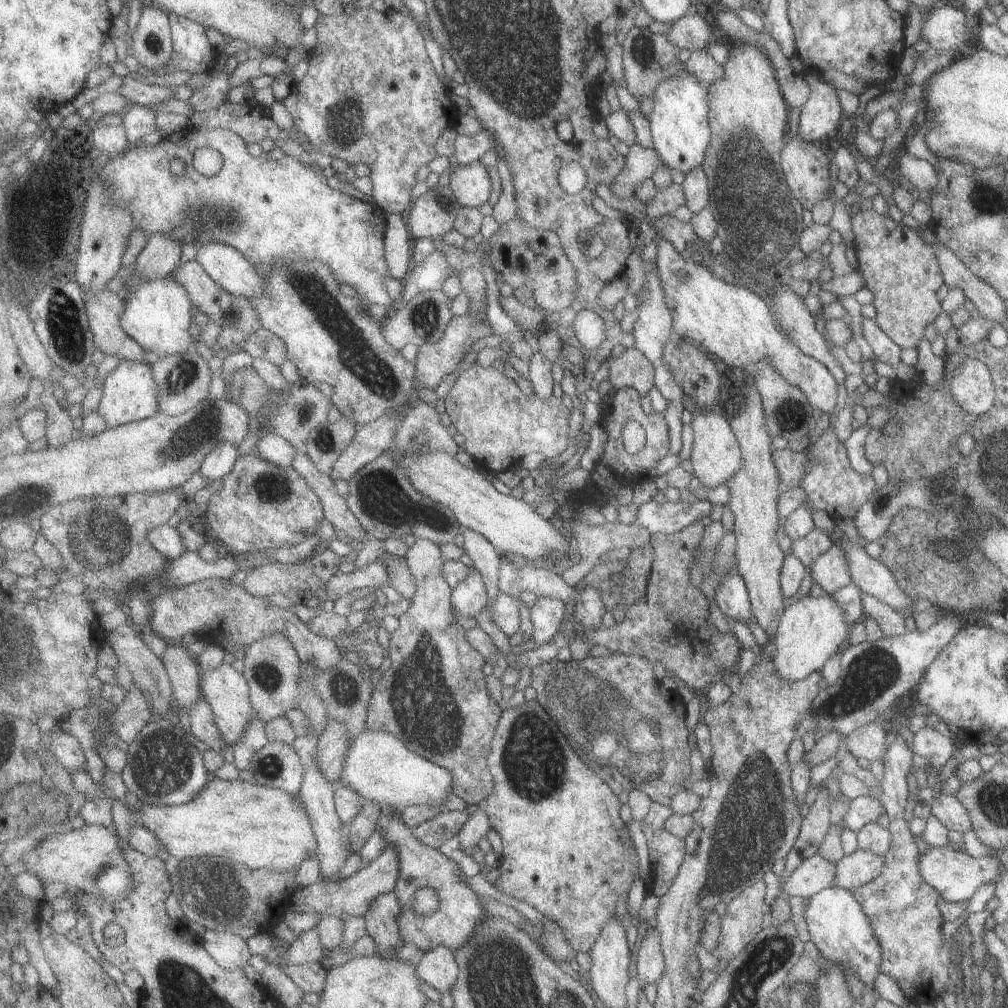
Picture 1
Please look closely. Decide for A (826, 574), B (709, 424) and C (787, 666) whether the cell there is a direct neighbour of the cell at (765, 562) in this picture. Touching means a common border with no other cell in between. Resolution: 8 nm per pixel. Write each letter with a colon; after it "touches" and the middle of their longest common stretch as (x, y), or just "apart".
A: apart
B: touches (740, 449)
C: touches (778, 625)

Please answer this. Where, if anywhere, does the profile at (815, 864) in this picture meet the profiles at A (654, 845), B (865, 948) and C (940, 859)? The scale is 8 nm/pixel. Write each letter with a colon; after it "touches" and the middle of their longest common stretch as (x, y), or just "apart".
A: apart
B: touches (819, 891)
C: apart

